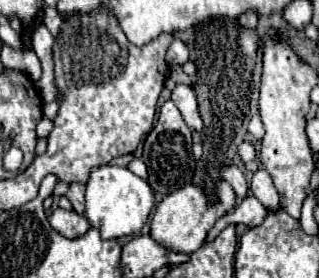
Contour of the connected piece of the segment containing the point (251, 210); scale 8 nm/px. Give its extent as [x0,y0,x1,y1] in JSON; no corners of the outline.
[205,197,265,243]

